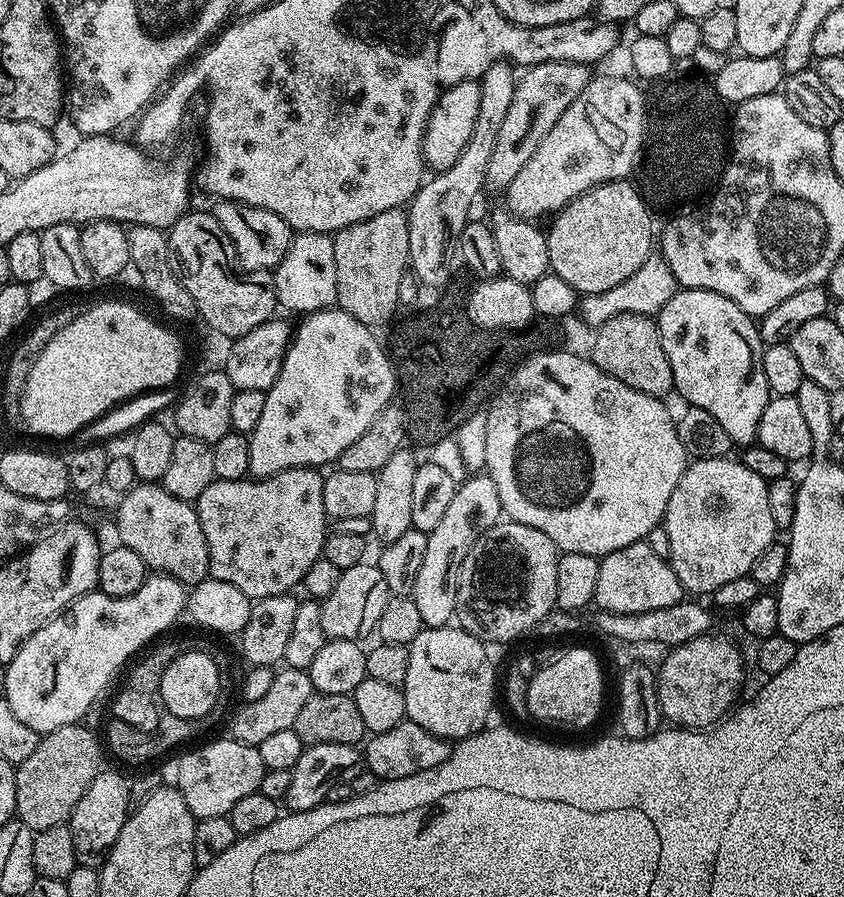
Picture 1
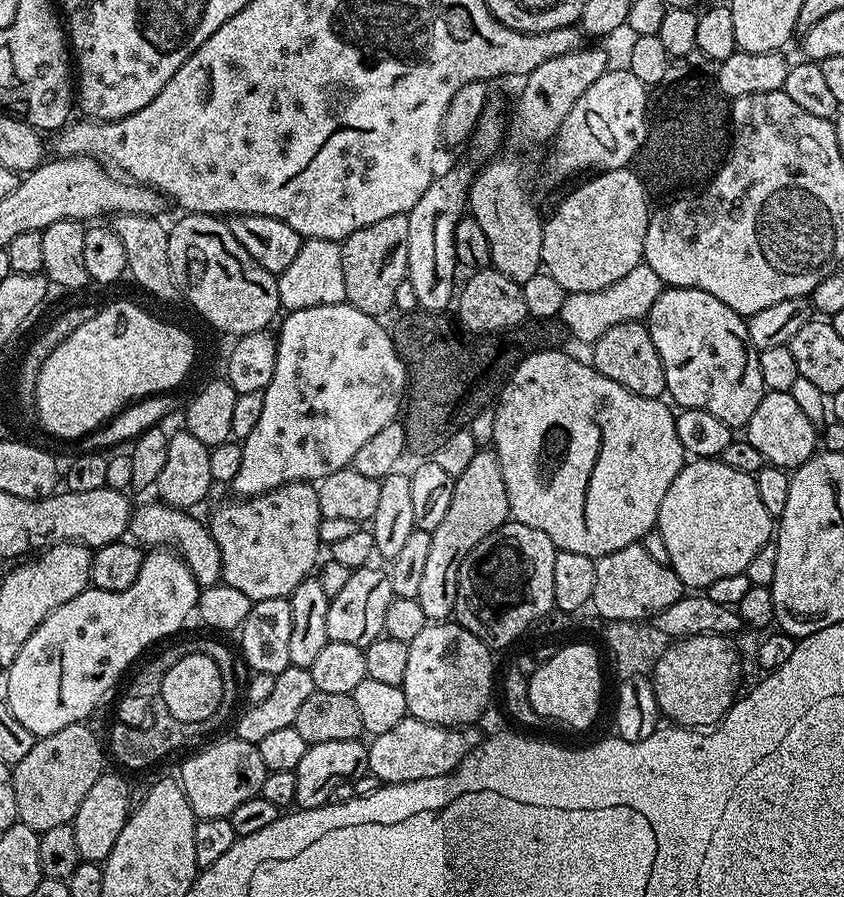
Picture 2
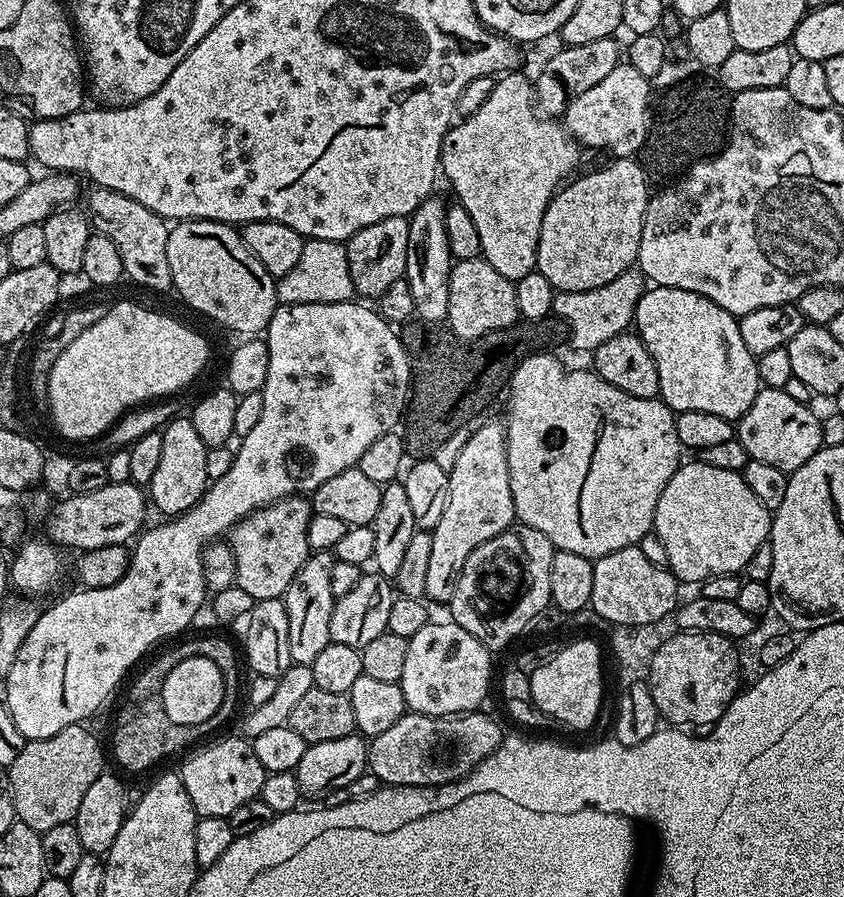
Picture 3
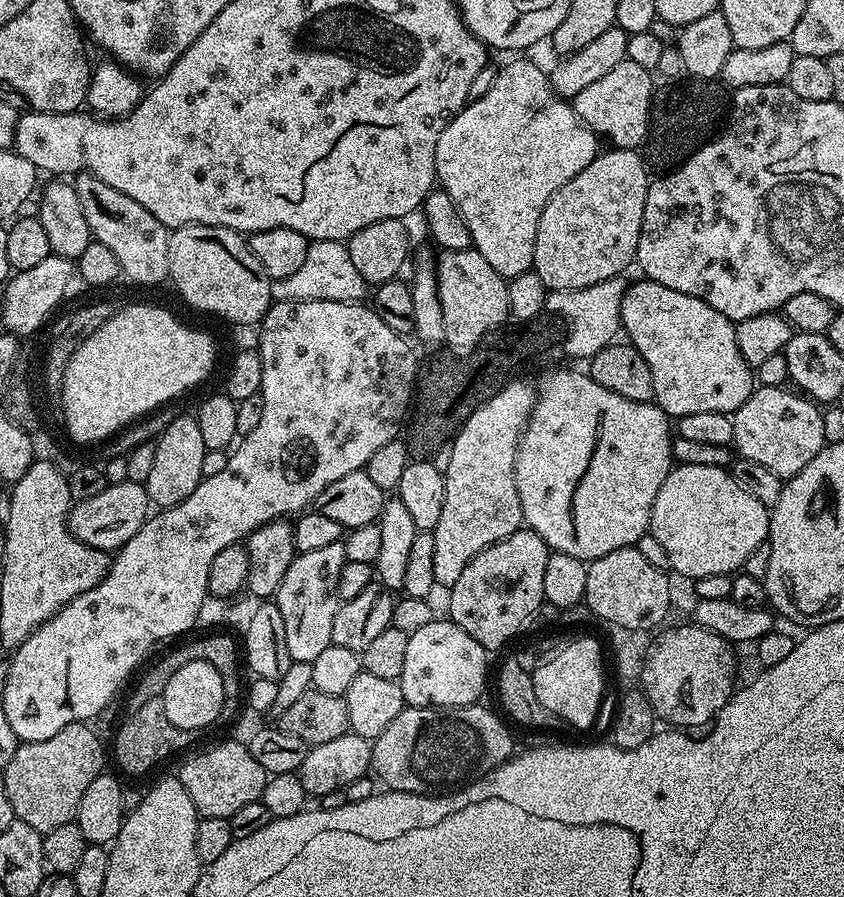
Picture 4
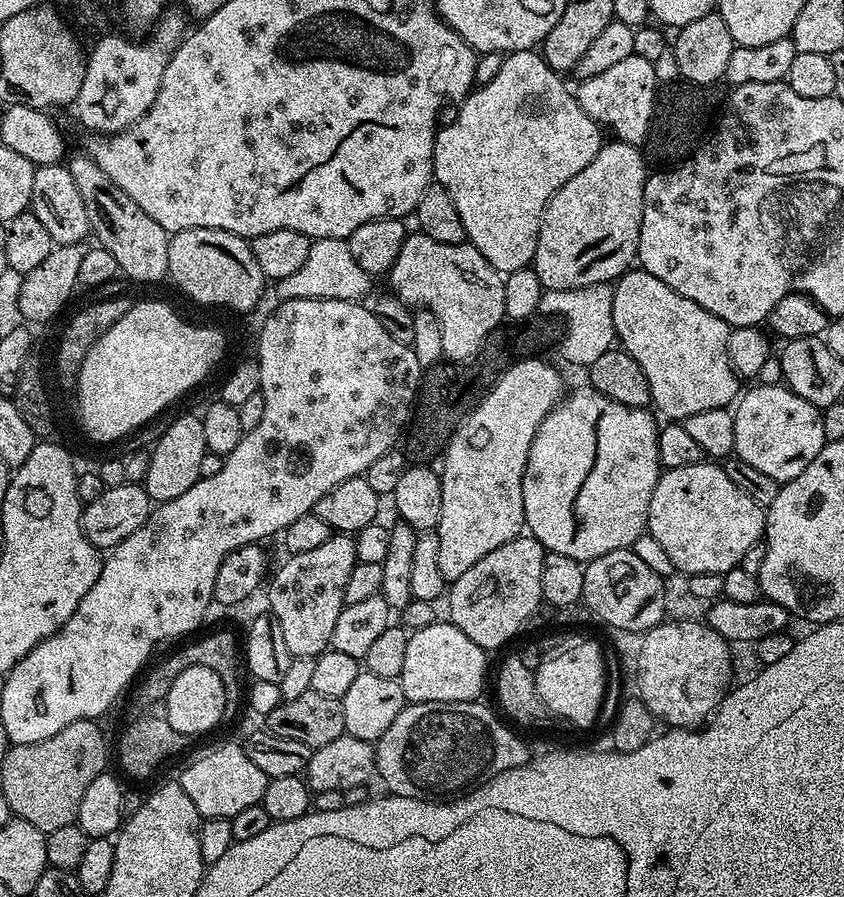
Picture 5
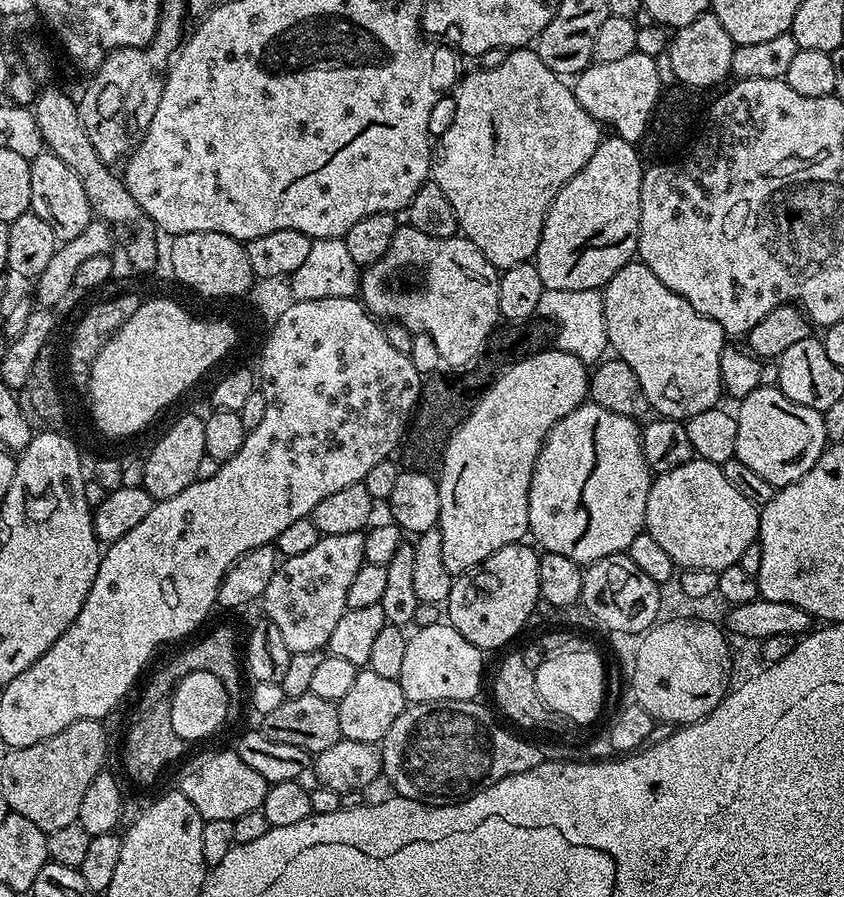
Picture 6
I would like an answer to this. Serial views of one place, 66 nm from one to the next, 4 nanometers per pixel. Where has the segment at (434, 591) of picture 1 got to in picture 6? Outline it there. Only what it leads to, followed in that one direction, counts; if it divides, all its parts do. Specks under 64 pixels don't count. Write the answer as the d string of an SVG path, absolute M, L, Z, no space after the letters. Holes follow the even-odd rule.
M546 351L536 352L533 356L526 356L517 362L519 367L513 368L512 372L499 374L493 379L496 388L488 393L488 398L481 404L479 412L473 416L471 423L464 427L464 431L452 442L452 447L448 451L447 467L438 476L444 479L444 485L440 487L440 523L438 525L442 534L442 563L445 564L446 570L453 574L469 572L474 566L486 562L490 554L502 550L502 546L519 544L529 535L528 530L528 491L532 485L532 471L536 465L538 454L544 445L544 439L550 434L550 430L566 414L570 414L579 404L585 403L589 399L588 381L590 379L589 369L579 360L574 358L574 354L557 355Z

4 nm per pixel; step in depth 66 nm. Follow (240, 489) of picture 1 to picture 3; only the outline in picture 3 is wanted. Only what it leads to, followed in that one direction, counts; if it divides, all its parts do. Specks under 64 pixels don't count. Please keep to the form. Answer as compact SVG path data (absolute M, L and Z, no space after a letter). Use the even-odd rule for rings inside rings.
M297 494L267 504L232 525L226 533L226 542L234 554L235 587L246 590L253 602L281 599L286 586L294 582L294 574L298 574L308 561L310 549L306 542L306 526L310 526L313 514L311 503Z

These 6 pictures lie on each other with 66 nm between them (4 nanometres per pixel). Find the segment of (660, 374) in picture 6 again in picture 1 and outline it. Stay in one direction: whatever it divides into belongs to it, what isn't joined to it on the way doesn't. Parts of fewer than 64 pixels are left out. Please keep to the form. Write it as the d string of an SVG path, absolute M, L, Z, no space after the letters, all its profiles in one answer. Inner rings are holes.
M680 288L674 298L662 306L655 322L662 340L662 350L666 350L666 359L670 361L670 370L674 374L672 387L675 395L680 395L685 405L707 410L724 427L726 434L730 434L733 445L755 445L758 422L762 422L762 410L766 410L770 399L766 374L762 371L762 354L766 345L760 338L757 321L722 294L697 288Z

